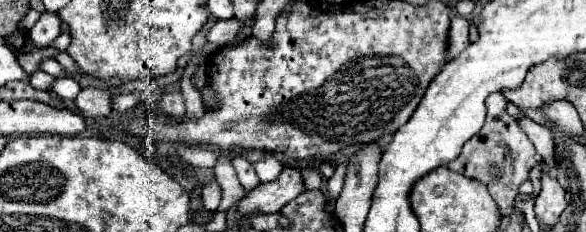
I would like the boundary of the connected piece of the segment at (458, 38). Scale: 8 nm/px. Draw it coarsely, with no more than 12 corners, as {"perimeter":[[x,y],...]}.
{"perimeter":[[454,16],[450,24],[448,60],[468,48],[470,22]]}

